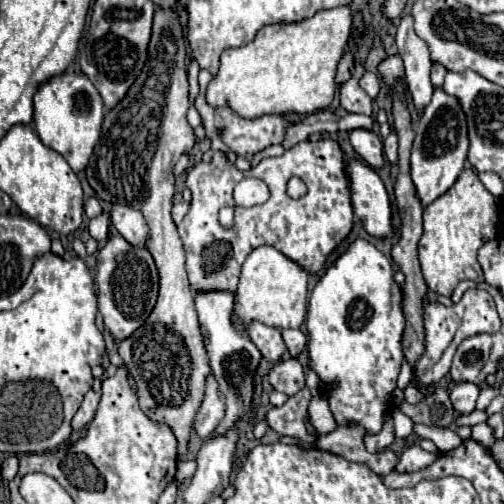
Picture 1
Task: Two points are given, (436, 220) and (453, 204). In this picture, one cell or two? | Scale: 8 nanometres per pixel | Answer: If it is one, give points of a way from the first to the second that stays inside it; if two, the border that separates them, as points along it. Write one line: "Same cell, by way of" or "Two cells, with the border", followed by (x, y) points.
Same cell, by way of (450, 215)

